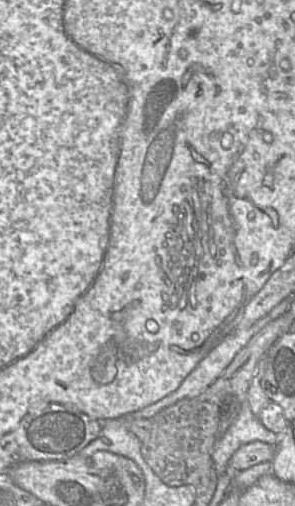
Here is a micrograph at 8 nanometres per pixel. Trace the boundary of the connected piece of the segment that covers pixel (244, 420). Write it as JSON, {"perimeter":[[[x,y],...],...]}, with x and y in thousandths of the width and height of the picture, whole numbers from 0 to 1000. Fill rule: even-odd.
{"perimeter":[[[827,792],[814,814],[756,862],[732,874],[719,907],[736,939],[773,933],[773,913],[820,879],[888,872],[939,881],[946,860],[902,848],[854,816],[841,792]]]}

